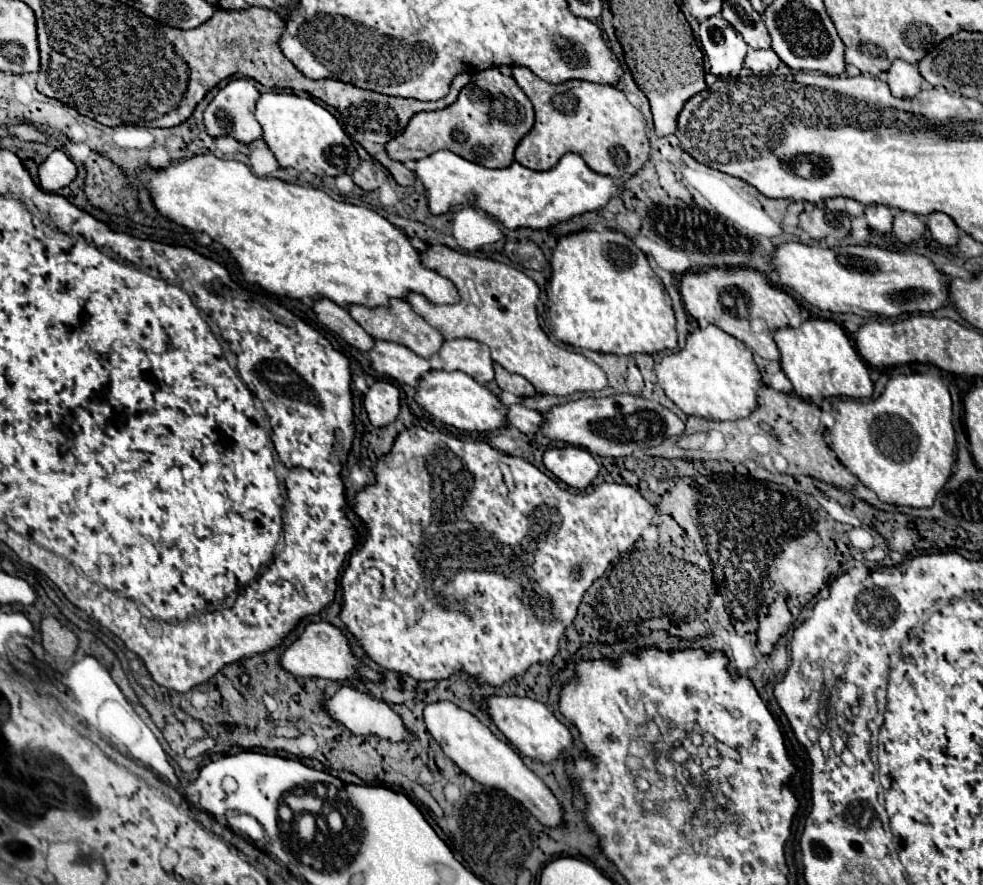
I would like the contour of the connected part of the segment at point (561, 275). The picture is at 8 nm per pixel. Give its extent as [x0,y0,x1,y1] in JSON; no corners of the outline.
[547,230,677,356]

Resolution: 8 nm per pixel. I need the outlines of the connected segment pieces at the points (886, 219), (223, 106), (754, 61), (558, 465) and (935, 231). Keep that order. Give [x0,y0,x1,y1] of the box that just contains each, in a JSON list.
[[865,204,893,234],[205,78,263,144],[745,50,779,74],[543,446,599,490],[929,212,959,246]]

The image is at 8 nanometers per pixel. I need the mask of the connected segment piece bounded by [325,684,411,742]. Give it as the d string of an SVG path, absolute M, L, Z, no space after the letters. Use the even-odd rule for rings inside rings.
M351 684L339 688L333 696L329 696L325 700L325 710L337 722L341 722L343 726L347 726L353 734L361 734L361 736L375 734L379 738L387 738L387 740L393 740L393 742L397 742L397 740L411 740L411 734L403 728L401 718L387 704L371 698L367 692L361 692L355 686L351 686Z

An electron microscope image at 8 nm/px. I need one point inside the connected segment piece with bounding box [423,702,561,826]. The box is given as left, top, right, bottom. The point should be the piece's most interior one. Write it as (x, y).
(471, 745)

